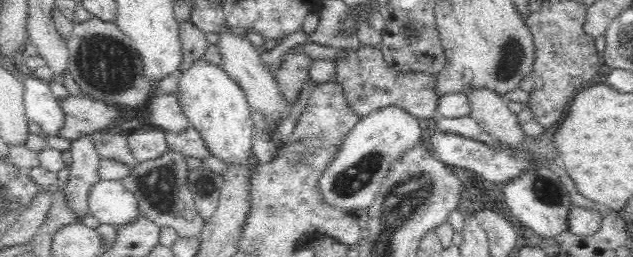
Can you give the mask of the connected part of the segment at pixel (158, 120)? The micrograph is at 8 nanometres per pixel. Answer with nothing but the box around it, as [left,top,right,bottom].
[148,93,191,134]

